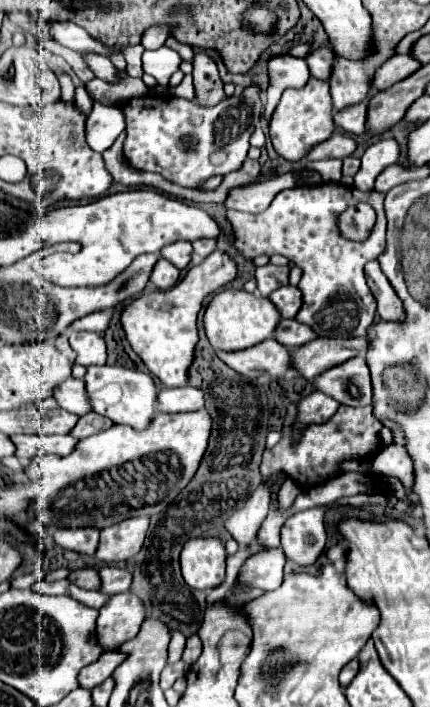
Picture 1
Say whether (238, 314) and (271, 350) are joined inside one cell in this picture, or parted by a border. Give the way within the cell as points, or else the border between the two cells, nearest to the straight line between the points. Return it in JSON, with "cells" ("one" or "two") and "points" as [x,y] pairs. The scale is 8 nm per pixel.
{"cells":"two","points":[[216,351],[232,353],[233,351],[251,348],[260,342],[264,342],[264,340],[273,339]]}

